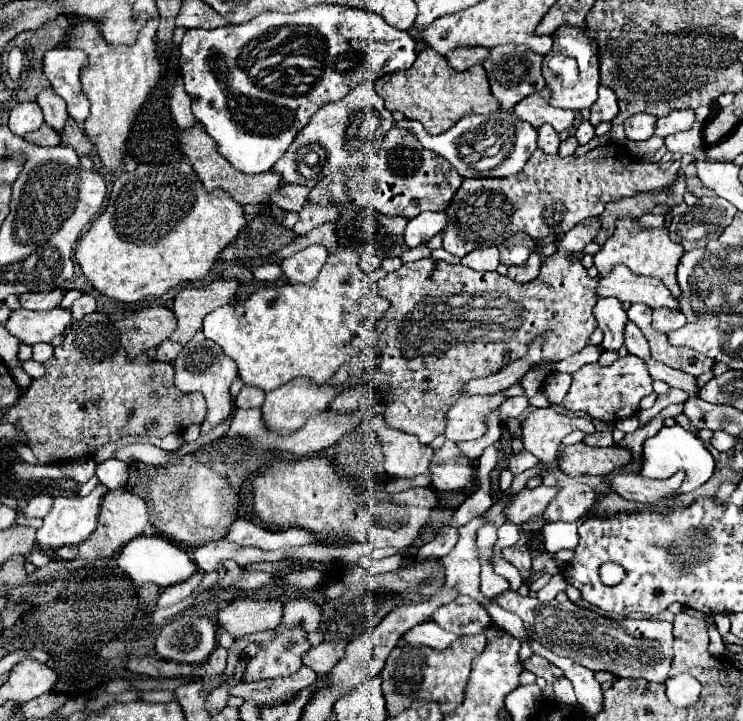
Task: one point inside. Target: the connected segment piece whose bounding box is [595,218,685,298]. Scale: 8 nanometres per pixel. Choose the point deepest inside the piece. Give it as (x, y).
(651, 252)

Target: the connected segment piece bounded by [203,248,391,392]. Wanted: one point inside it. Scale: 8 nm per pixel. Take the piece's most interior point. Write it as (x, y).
(280, 332)

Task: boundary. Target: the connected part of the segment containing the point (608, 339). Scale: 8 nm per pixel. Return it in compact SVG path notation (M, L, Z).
M601 298L593 308L595 320L603 330L603 348L619 350L623 344L623 328L627 324L627 312L617 298Z

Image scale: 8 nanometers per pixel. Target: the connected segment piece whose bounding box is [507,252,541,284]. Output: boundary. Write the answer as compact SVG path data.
M533 252L525 264L509 266L507 276L517 284L527 284L539 276L539 270L541 270L541 258L537 252Z

